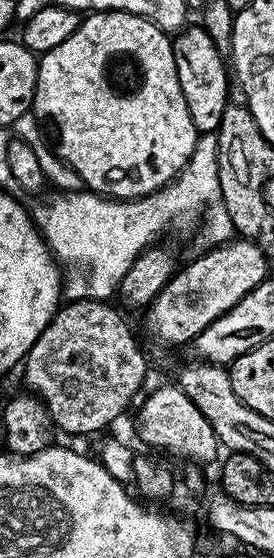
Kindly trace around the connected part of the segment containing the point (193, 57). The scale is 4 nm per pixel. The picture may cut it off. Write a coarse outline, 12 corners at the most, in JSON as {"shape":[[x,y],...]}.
{"shape":[[201,24],[171,47],[199,134],[218,131],[229,104],[224,51]]}

